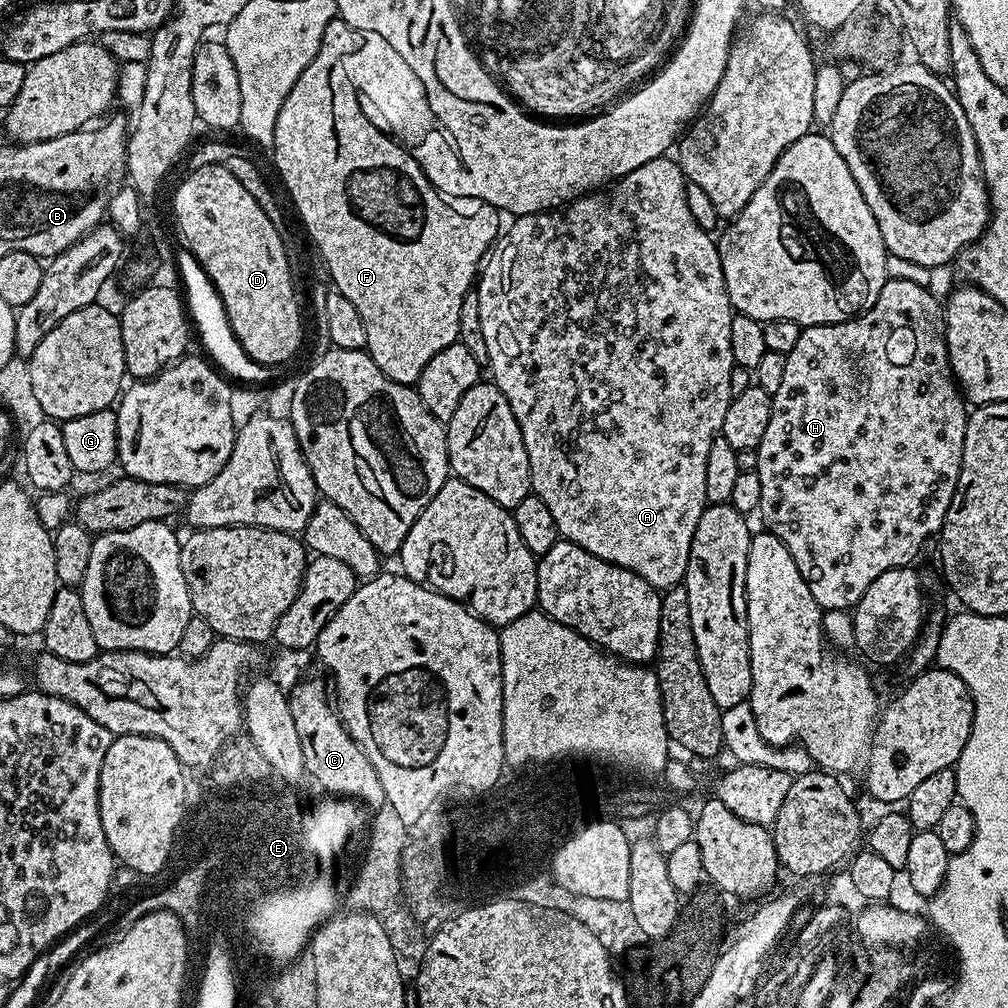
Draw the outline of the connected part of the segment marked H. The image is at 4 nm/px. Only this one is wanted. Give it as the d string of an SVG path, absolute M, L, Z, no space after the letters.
M889 278L882 286L882 294L878 294L878 302L874 302L872 308L867 308L859 316L853 316L852 319L843 320L837 324L813 324L805 327L800 333L798 343L794 345L794 350L790 350L786 356L786 370L782 374L782 383L778 386L778 390L772 393L770 426L766 426L766 434L762 434L762 442L755 448L756 457L758 458L758 466L755 472L758 474L758 482L762 482L762 498L760 499L758 516L764 519L763 527L767 531L773 532L778 538L782 538L786 550L790 550L790 558L794 558L794 566L798 566L798 574L802 574L802 578L806 578L806 586L810 586L810 594L814 594L814 602L818 602L821 610L851 610L855 608L856 603L862 598L862 594L866 594L866 590L870 586L870 582L874 582L874 578L878 578L881 574L886 574L886 570L911 565L913 563L912 559L919 554L920 547L931 536L933 539L939 533L946 518L946 510L954 498L954 490L956 489L958 474L962 466L962 446L966 438L966 422L968 421L969 409L964 408L964 404L966 405L965 397L953 377L952 365L948 362L948 343L944 337L944 308L941 301L939 304L930 293L931 291L928 288L918 286L914 282Z

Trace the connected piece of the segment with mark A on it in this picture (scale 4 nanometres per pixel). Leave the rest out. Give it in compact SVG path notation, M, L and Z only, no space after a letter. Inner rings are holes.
M667 155L654 158L650 162L646 162L646 166L638 166L638 170L630 170L630 174L621 176L619 180L613 180L611 184L579 196L577 200L573 200L559 208L542 212L531 212L525 216L515 217L511 221L513 224L509 228L507 225L498 247L487 257L486 263L479 273L478 283L474 288L478 296L482 335L486 342L486 354L488 355L486 364L488 368L492 367L490 380L498 390L502 390L502 394L506 394L506 402L510 402L510 410L514 410L514 418L518 418L518 426L522 430L522 442L526 442L526 454L528 455L530 478L532 479L532 492L538 498L542 498L542 502L546 502L550 514L554 514L554 526L557 533L563 539L570 541L572 544L577 544L582 550L602 558L614 566L622 566L626 570L638 574L643 580L650 582L652 588L657 590L677 587L683 581L686 574L686 566L690 558L690 542L694 542L694 530L698 530L698 518L702 518L704 509L709 505L706 498L706 457L710 455L710 442L714 442L717 436L720 435L722 418L726 418L726 410L733 398L730 394L730 370L734 366L732 363L732 351L730 350L730 322L734 315L734 309L728 297L726 282L722 274L720 249L717 241L710 235L710 232L703 229L695 221L694 215L690 212L689 206L687 206L687 183L684 178L684 172L675 159L668 159Z

